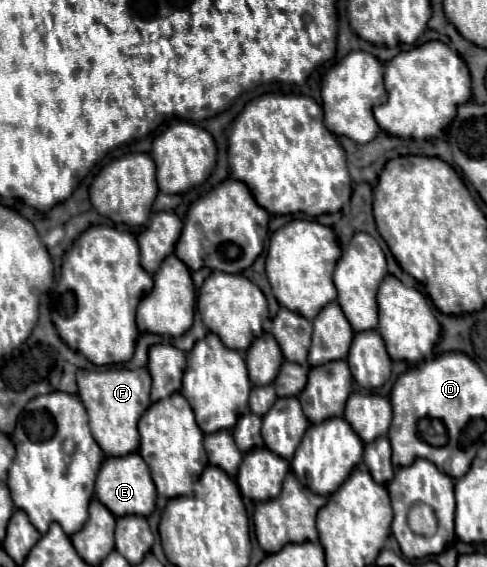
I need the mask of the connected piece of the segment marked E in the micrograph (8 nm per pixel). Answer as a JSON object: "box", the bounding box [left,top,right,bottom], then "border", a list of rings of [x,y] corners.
{"box":[96,453,156,517],"border":[[[130,453],[126,457],[106,457],[96,481],[96,497],[106,505],[116,517],[122,515],[142,515],[148,517],[156,505],[156,489],[150,477],[148,465],[138,457],[138,453]]]}

